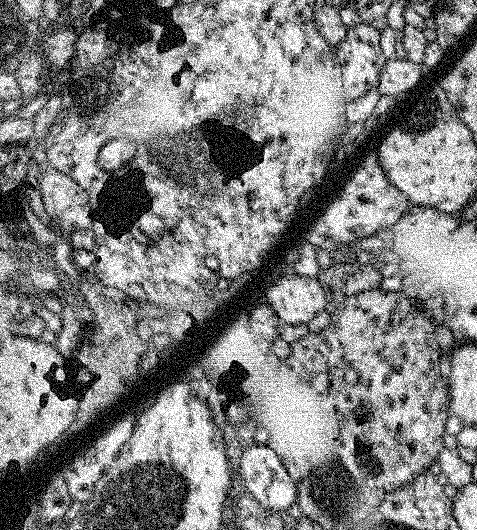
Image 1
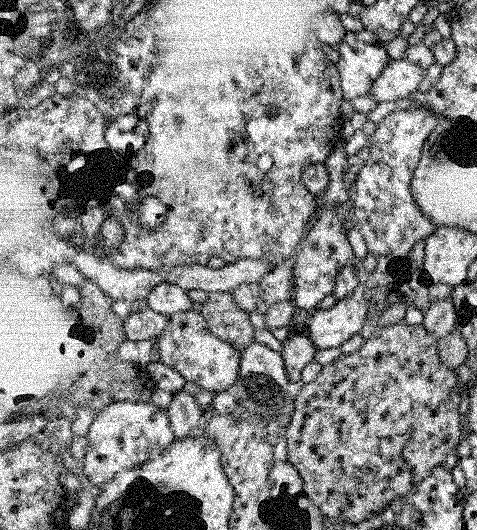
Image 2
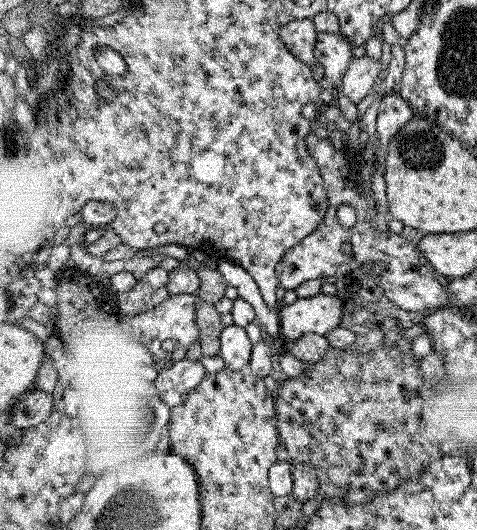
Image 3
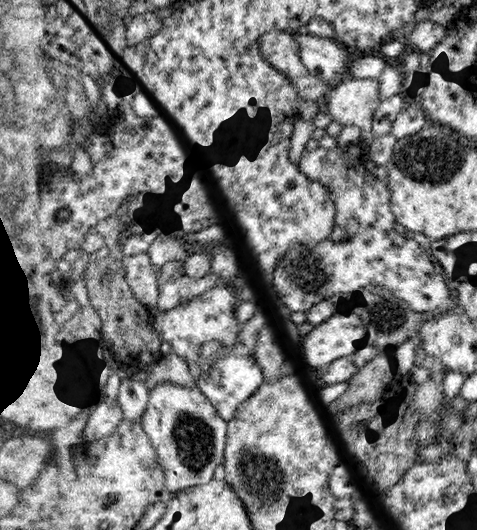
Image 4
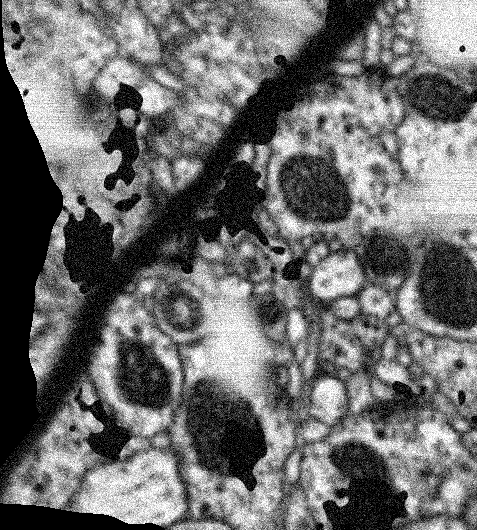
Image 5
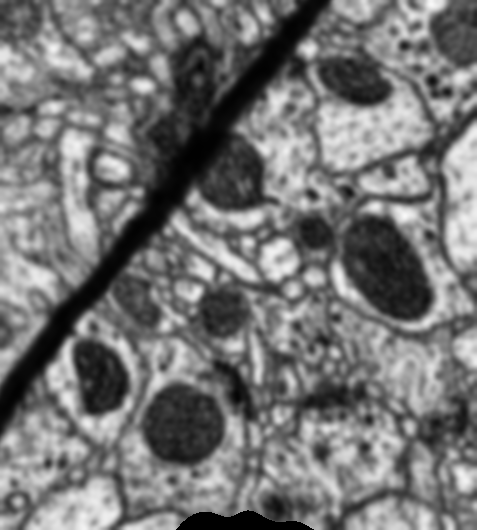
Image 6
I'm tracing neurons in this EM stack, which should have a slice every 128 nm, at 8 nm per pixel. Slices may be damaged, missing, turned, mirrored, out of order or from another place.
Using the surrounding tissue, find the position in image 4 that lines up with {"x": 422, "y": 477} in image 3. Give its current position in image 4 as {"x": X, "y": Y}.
{"x": 426, "y": 483}

